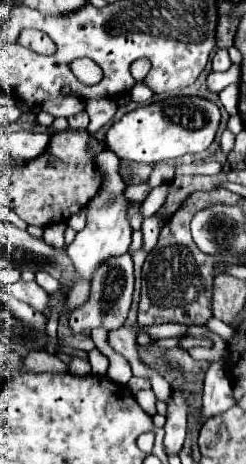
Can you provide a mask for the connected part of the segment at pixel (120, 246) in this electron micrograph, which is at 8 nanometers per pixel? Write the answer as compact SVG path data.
M124 195L118 197L116 203L110 205L108 209L88 209L86 227L80 233L76 233L76 239L66 247L66 253L72 259L72 265L82 281L90 283L100 263L108 261L110 257L124 255L128 251L132 227L126 221L126 209L128 209L128 201L124 199Z

